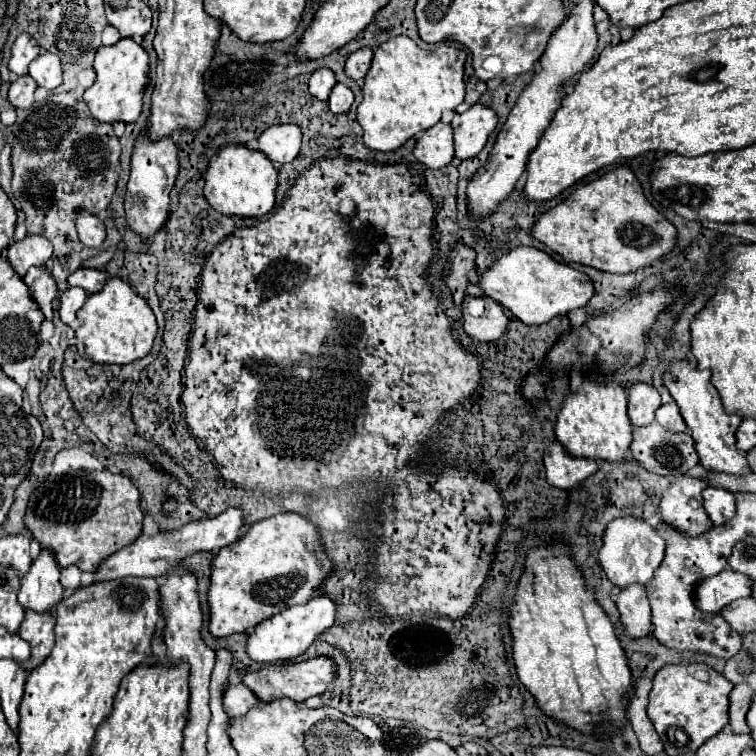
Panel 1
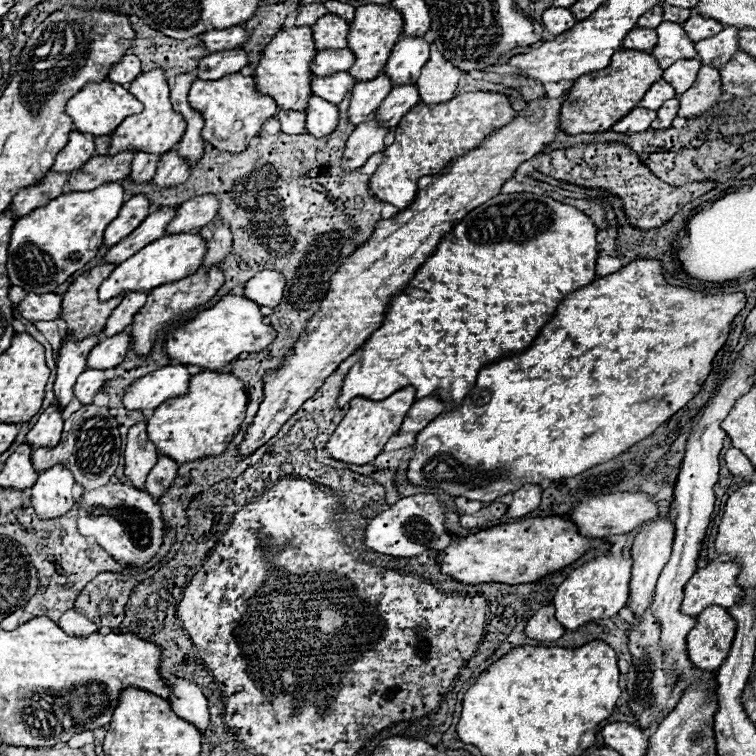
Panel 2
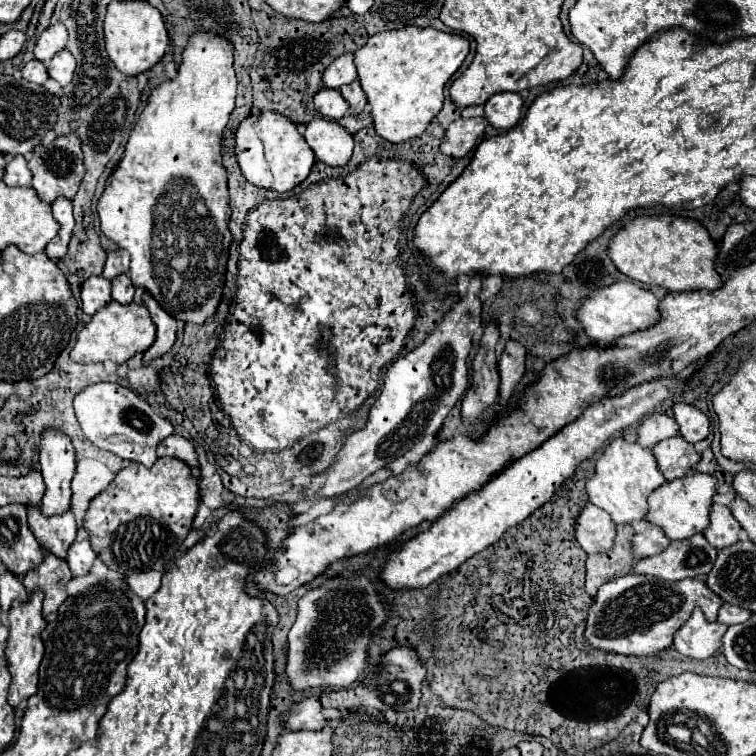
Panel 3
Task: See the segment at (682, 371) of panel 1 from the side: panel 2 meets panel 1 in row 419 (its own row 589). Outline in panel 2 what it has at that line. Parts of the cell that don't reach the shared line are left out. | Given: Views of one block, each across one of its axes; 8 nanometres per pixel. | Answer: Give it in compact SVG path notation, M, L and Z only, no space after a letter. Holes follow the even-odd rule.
M710 562L698 568L684 586L682 614L698 616L710 606L732 608L744 602L744 590L734 584L738 578L738 564L734 562Z

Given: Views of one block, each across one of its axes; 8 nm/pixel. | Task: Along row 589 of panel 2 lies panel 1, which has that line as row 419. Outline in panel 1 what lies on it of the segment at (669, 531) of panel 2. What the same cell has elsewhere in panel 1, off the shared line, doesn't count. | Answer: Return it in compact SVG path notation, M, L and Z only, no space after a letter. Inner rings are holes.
M632 384L628 396L628 416L632 426L648 426L654 422L654 412L660 408L660 394L652 384Z

